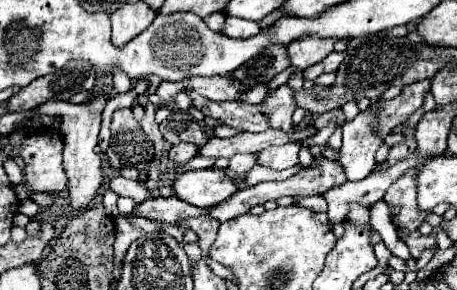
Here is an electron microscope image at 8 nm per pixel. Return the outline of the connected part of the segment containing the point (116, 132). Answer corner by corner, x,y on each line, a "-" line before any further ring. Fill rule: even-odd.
117,108
111,122
111,146
105,152
111,168
133,166
145,170
155,158
155,148
141,126
135,122
131,108

